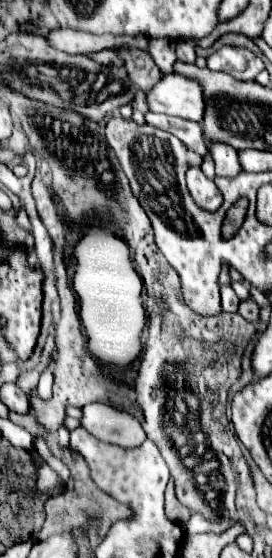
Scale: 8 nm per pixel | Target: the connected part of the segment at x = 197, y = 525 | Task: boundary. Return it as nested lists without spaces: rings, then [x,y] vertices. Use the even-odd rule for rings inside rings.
[[[192,514],[192,518],[188,522],[184,522],[182,526],[184,526],[186,534],[200,534],[200,532],[216,532],[216,534],[220,534],[222,530],[228,530],[232,524],[234,524],[232,520],[224,520],[224,526],[222,526],[222,524],[214,522],[214,520],[206,520],[200,514]]]

